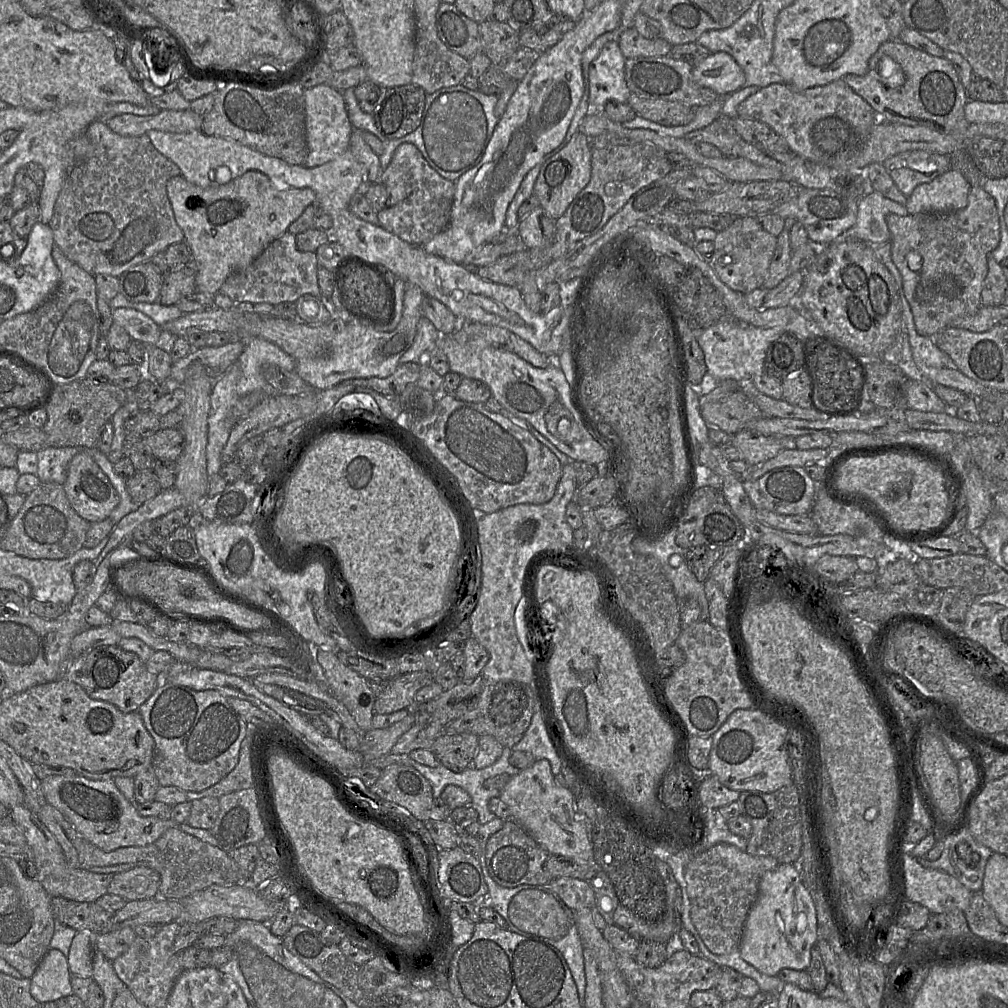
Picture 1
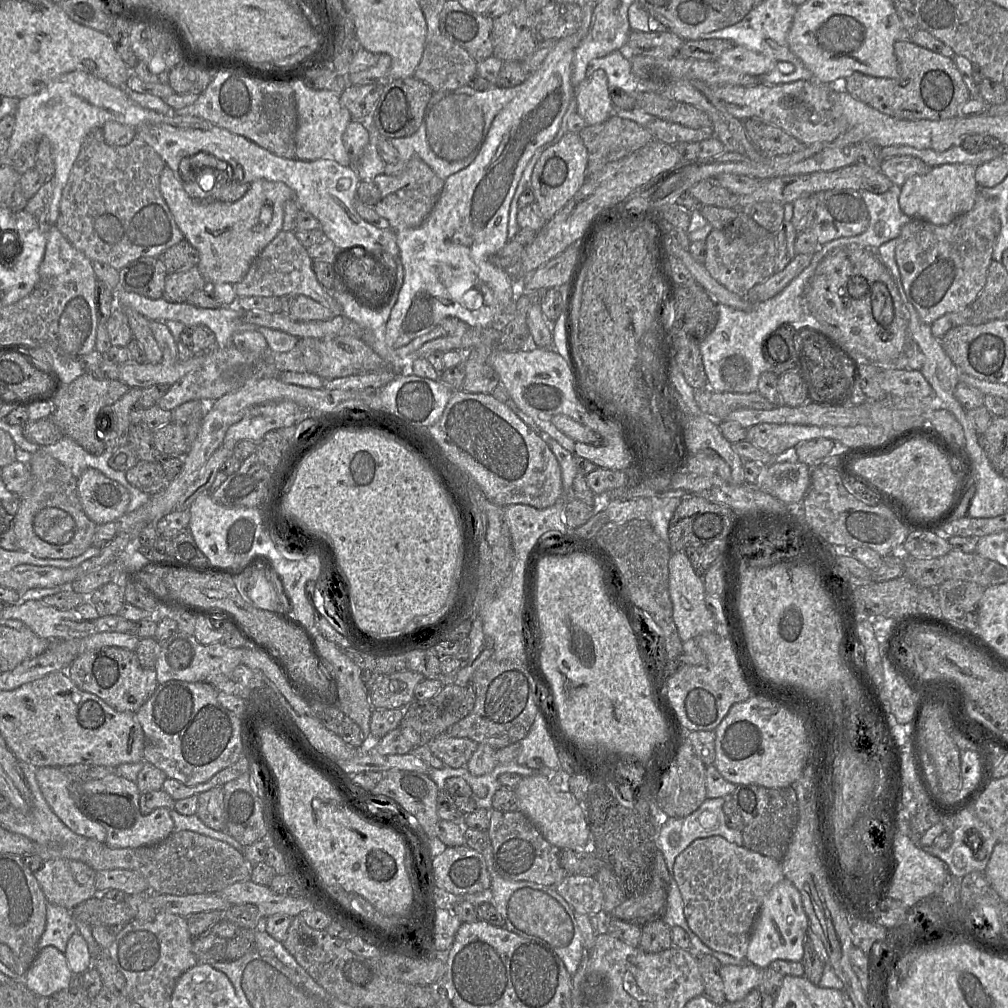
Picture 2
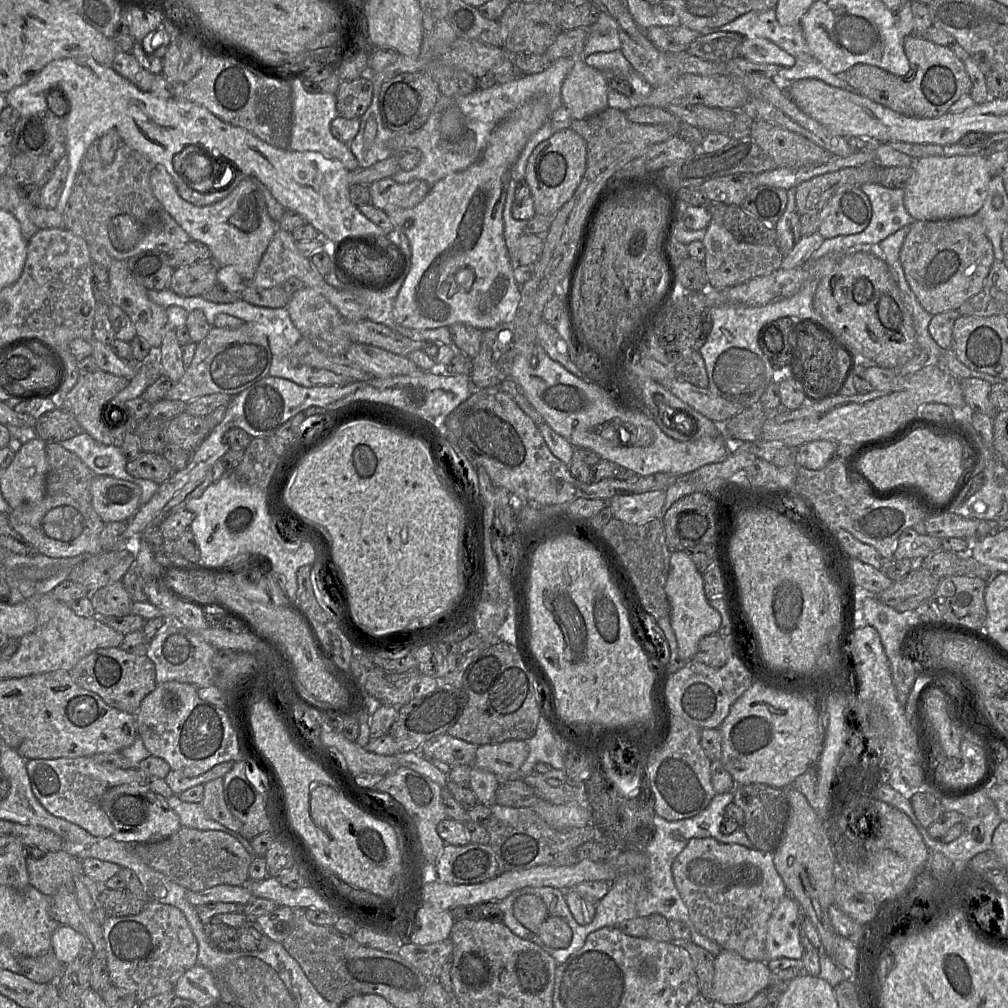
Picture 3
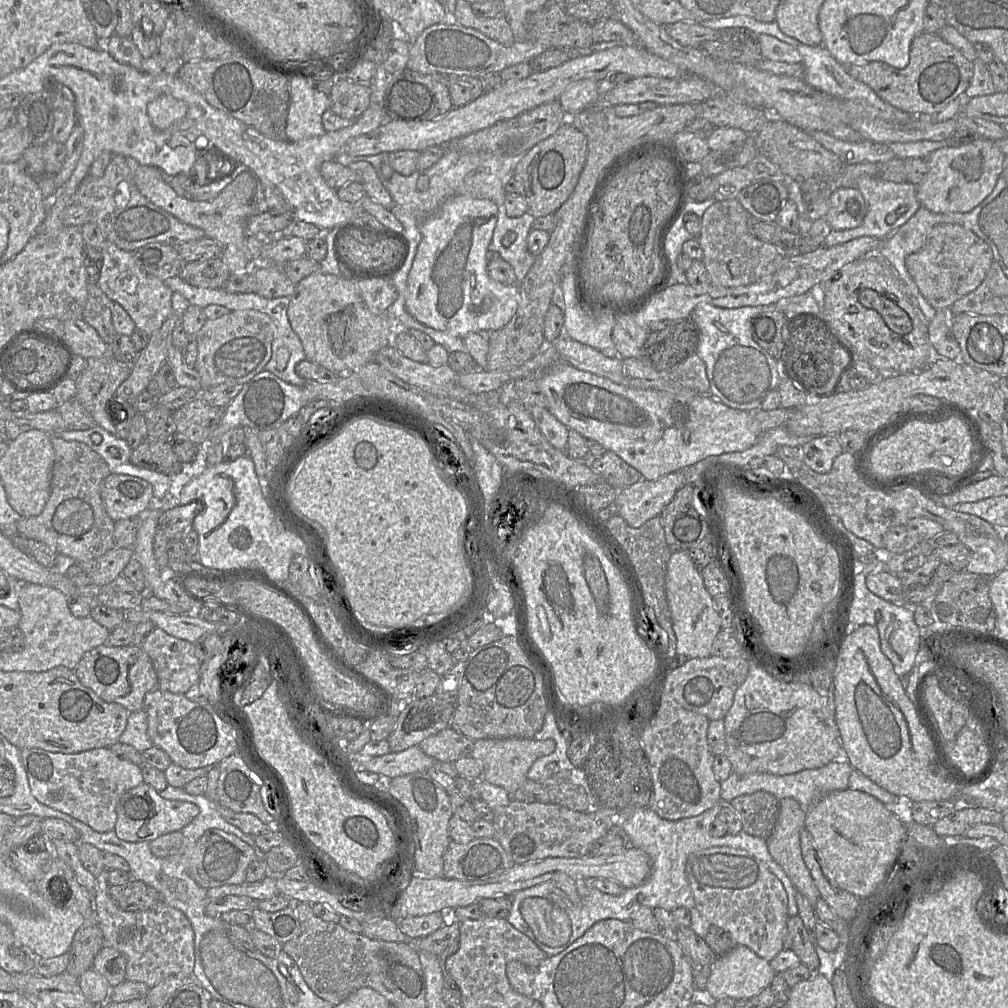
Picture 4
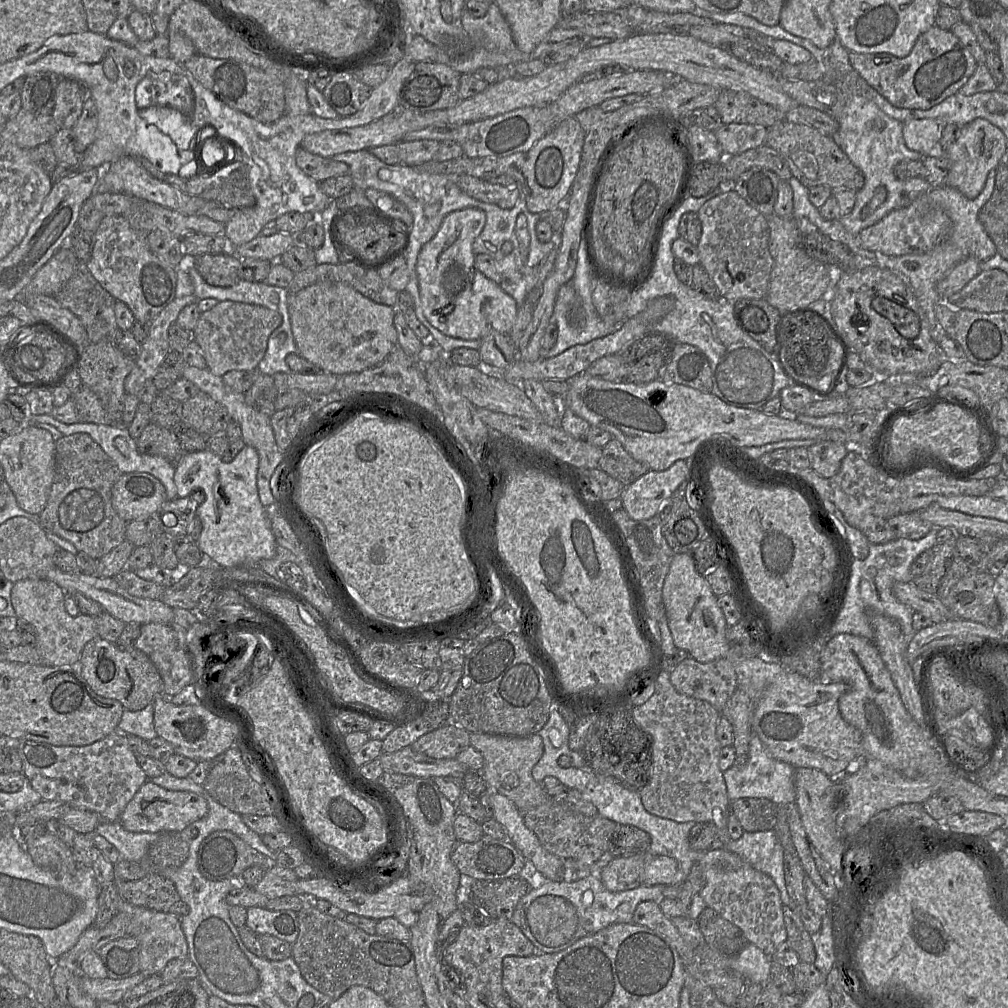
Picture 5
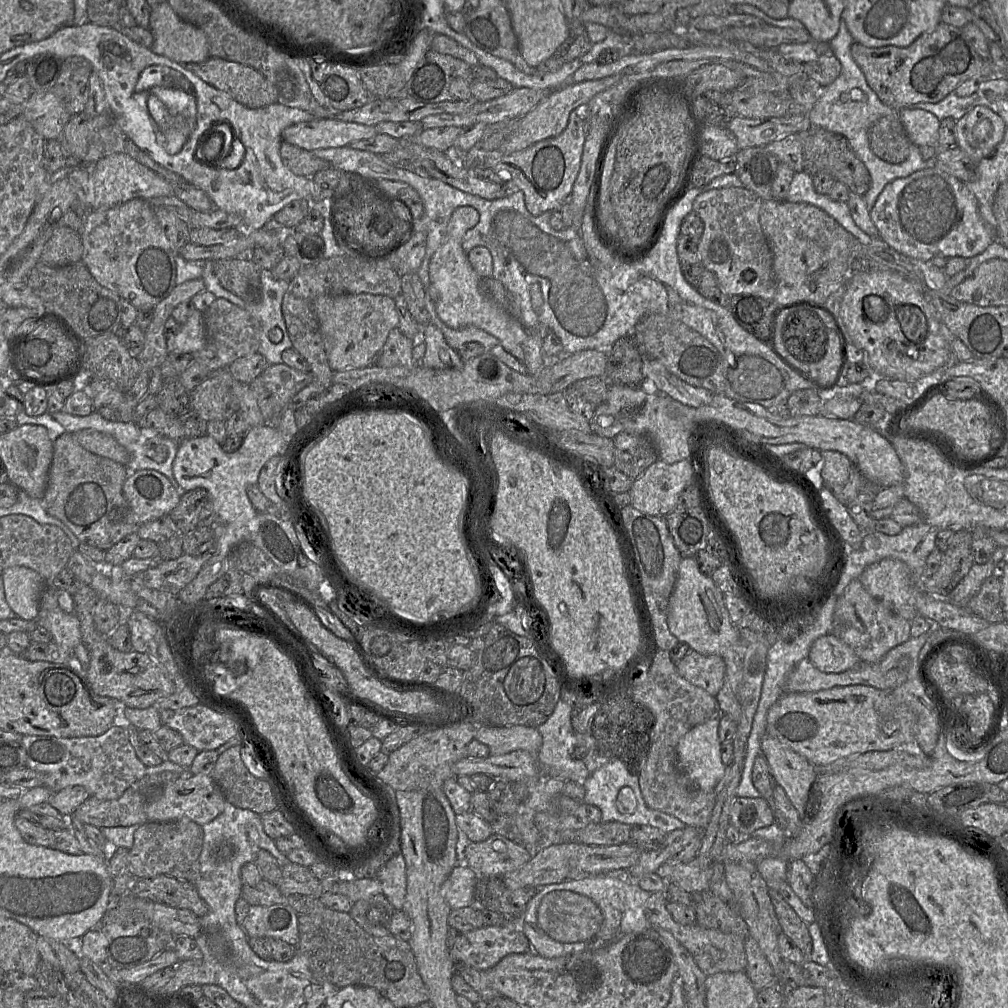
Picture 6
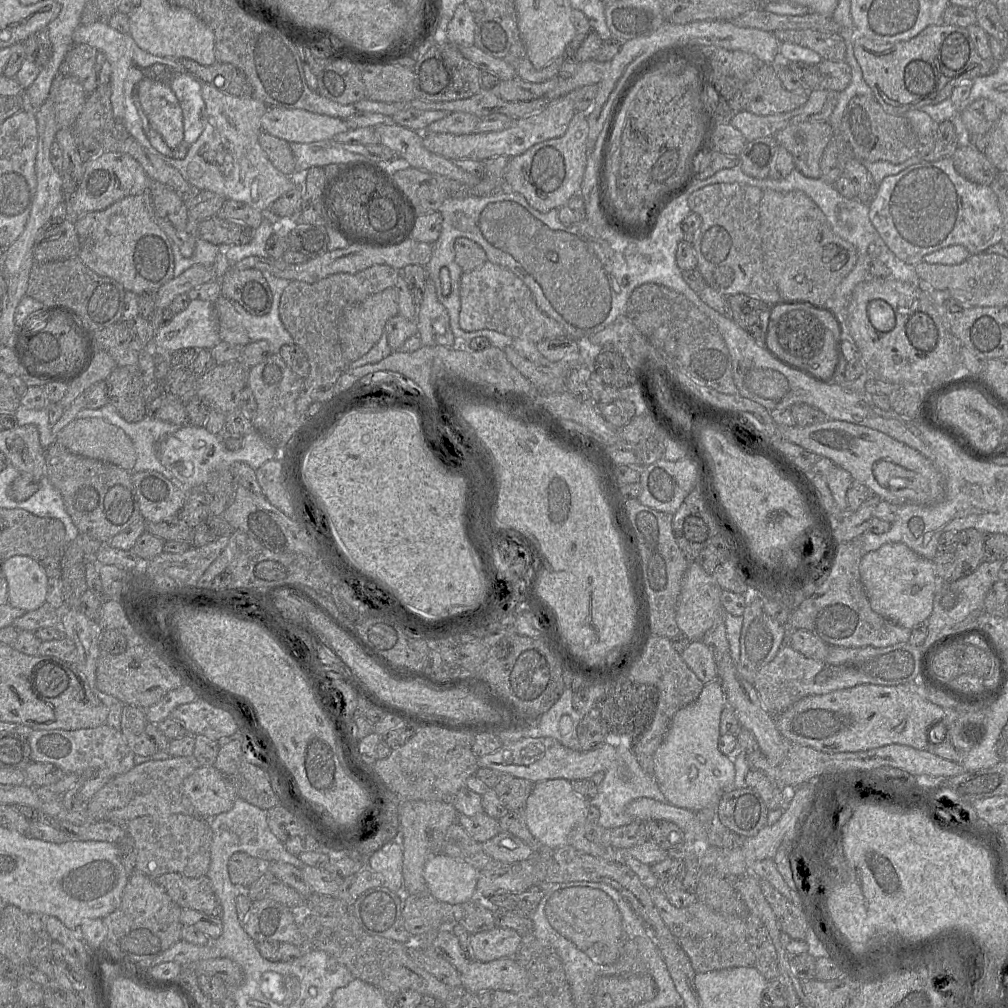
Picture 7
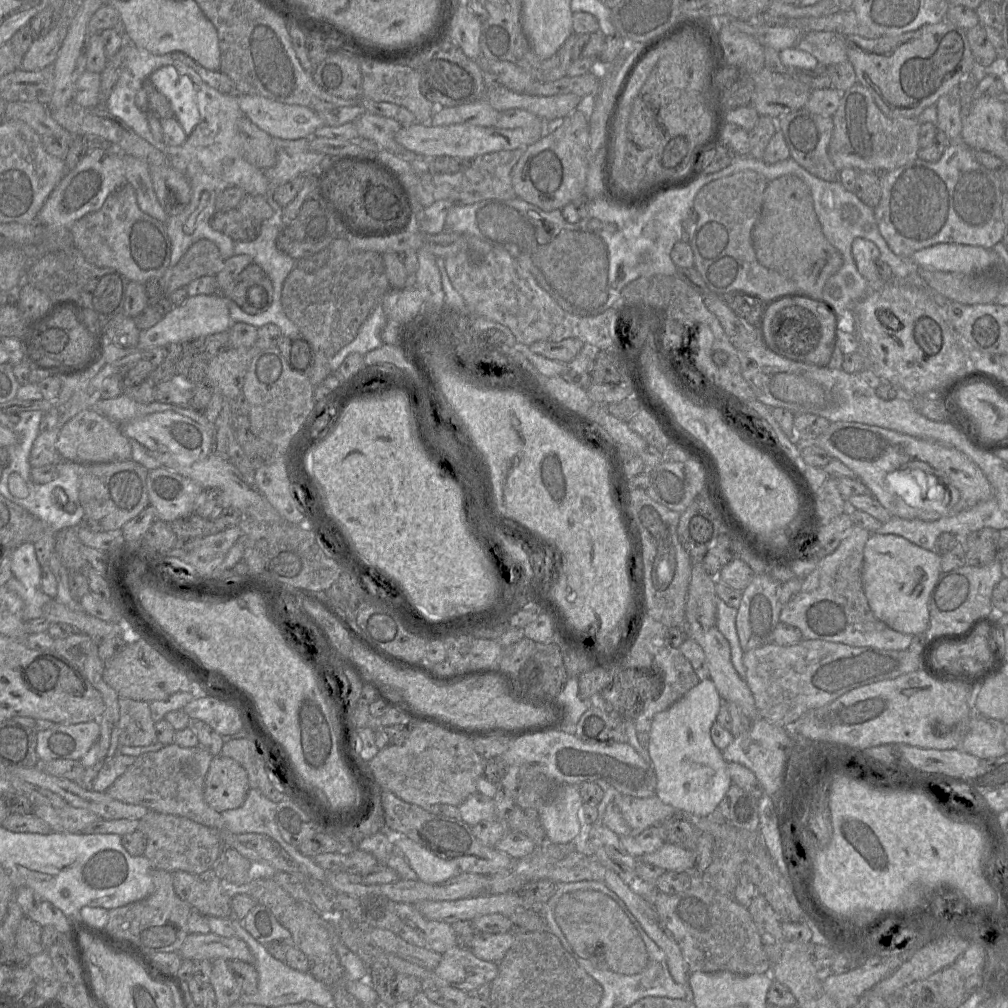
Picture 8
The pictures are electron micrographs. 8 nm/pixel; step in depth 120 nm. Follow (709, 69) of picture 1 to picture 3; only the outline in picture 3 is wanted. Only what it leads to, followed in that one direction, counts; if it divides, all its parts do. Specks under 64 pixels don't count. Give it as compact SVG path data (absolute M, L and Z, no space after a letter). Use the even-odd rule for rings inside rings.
M746 38L738 47L738 55L748 61L776 64L783 68L793 67L795 58L765 38Z

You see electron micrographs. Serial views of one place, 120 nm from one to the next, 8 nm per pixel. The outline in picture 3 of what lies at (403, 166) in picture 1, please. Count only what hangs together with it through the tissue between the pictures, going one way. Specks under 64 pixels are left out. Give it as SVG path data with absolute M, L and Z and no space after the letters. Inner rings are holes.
M392 177L374 181L369 185L371 204L383 211L413 208L429 193L431 186L424 180L400 184Z

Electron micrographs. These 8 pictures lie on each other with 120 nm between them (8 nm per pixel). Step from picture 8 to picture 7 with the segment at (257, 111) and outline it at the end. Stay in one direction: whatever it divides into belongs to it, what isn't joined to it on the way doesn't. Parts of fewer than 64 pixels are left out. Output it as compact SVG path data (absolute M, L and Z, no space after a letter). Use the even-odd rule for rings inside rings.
M268 107L261 118L262 132L285 140L288 143L312 143L324 140L332 140L337 134L349 130L345 121L326 115L312 113L302 109L283 109Z

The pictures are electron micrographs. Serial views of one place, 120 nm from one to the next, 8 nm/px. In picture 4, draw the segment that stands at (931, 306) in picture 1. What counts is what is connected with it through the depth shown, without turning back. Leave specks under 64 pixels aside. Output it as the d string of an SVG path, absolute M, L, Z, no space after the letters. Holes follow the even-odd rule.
M940 224L930 232L922 249L906 258L905 265L927 302L935 310L944 310L949 309L955 301L974 291L985 278L992 262L993 253L990 246L971 230L958 224Z

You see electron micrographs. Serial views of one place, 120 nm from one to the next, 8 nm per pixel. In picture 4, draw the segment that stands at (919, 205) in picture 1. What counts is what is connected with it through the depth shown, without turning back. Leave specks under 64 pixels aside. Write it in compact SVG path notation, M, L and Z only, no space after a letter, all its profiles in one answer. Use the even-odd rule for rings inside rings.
M981 138L959 147L935 150L926 158L929 171L916 185L916 198L934 213L970 212L994 189L1002 176L1005 156L993 141Z

